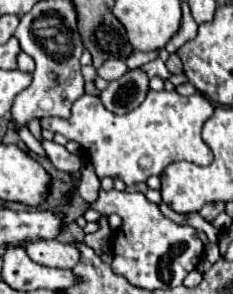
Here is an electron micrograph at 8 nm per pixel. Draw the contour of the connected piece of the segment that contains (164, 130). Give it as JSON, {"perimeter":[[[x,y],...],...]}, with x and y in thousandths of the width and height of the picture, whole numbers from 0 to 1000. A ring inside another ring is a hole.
{"perimeter":[[[644,306],[627,340],[584,374],[532,395],[464,381],[421,327],[361,320],[318,347],[309,395],[292,408],[180,401],[172,422],[197,442],[258,449],[292,476],[335,483],[361,531],[403,551],[421,605],[515,605],[558,633],[627,619],[635,599],[687,592],[730,551],[755,544],[807,544],[850,565],[893,565],[910,551],[910,510],[876,490],[858,449],[867,422],[910,388],[918,361],[858,313],[798,333],[764,313]]]}

